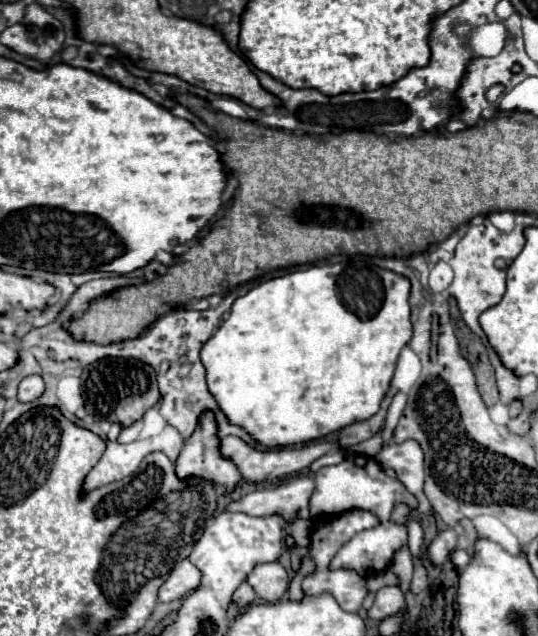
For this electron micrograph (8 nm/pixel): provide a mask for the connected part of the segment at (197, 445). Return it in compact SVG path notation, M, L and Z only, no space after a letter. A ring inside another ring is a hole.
M205 409L201 415L199 415L199 423L197 423L197 429L195 433L185 441L177 461L175 461L175 473L185 479L185 477L191 477L191 475L197 475L197 477L203 477L203 479L209 479L213 481L215 485L227 485L227 491L233 491L241 479L239 475L239 469L237 465L229 459L229 457L223 457L219 453L219 435L217 435L217 421L215 421L215 413L211 413L211 409Z

